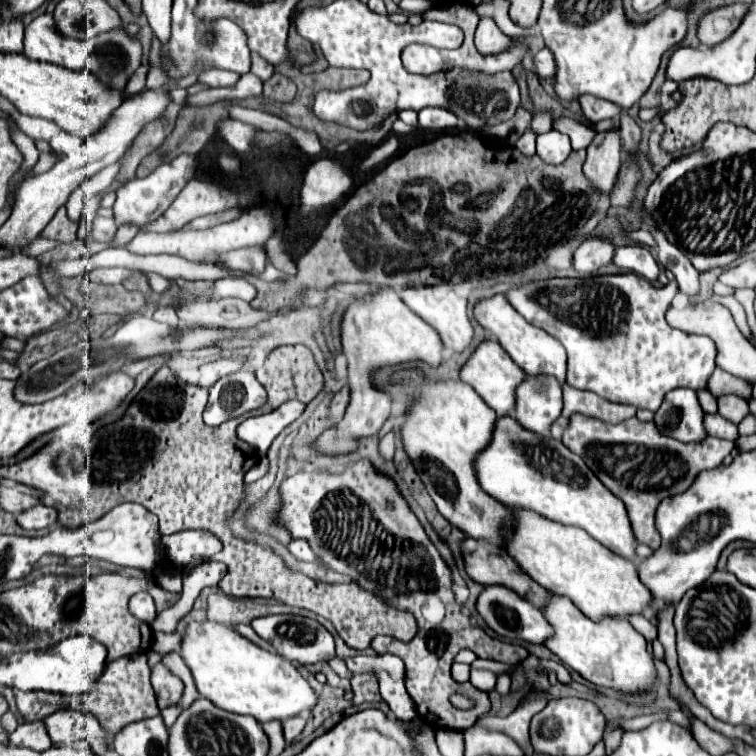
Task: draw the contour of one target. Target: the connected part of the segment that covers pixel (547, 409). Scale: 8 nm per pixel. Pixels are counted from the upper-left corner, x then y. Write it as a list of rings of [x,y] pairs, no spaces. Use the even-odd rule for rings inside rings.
[[[540,375],[540,379],[528,377],[516,391],[516,415],[514,419],[528,431],[550,437],[550,427],[556,423],[556,419],[562,413],[562,389],[556,383],[556,379],[548,375]]]

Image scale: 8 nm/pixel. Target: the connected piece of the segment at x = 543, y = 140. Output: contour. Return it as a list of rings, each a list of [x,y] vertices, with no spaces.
[[[552,129],[544,135],[538,135],[538,139],[536,139],[536,155],[540,159],[544,159],[544,163],[560,165],[568,159],[570,153],[572,153],[570,139],[564,133],[558,133]]]

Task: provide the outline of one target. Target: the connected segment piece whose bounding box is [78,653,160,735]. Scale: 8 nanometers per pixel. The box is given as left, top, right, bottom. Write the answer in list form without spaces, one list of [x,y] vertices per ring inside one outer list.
[[[144,653],[132,655],[132,657],[120,657],[120,659],[112,661],[110,673],[100,677],[92,695],[94,695],[94,709],[90,707],[88,693],[78,695],[78,709],[84,713],[92,711],[94,715],[98,715],[100,723],[104,723],[104,727],[108,727],[108,731],[112,731],[112,735],[116,735],[128,723],[160,715],[160,711],[156,707],[156,697],[154,697],[154,691],[150,685],[150,667],[146,663]]]

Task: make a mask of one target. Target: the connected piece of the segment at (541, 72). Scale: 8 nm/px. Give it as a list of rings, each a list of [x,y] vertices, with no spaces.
[[[542,49],[536,57],[534,57],[534,67],[536,67],[536,75],[538,77],[552,77],[556,73],[556,67],[554,67],[554,59],[552,59],[552,53],[548,49]]]

